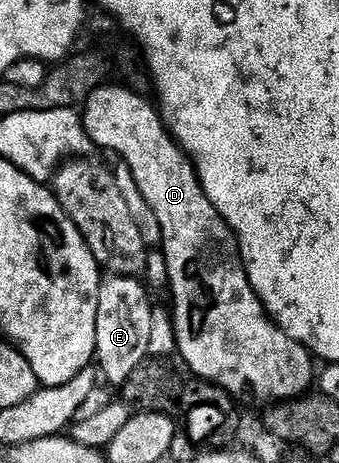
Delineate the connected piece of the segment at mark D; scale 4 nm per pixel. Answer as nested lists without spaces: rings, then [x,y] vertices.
[[[103,84],[94,90],[88,96],[88,100],[84,103],[84,109],[81,111],[82,125],[88,128],[90,139],[94,141],[95,147],[106,150],[115,150],[117,157],[128,164],[128,168],[132,170],[132,176],[138,185],[140,192],[144,196],[144,200],[148,202],[150,208],[156,214],[156,218],[160,222],[160,232],[162,233],[162,243],[160,252],[166,257],[166,274],[170,277],[170,290],[174,293],[174,306],[172,305],[172,315],[174,321],[175,340],[177,342],[177,353],[182,354],[184,361],[190,365],[190,370],[195,379],[203,382],[211,382],[216,384],[220,389],[227,390],[236,400],[242,398],[251,398],[254,402],[266,402],[265,404],[277,404],[279,402],[288,402],[292,398],[301,398],[311,389],[310,386],[315,385],[316,370],[314,374],[314,362],[309,350],[301,346],[295,338],[289,338],[280,327],[274,325],[273,318],[267,314],[262,306],[261,300],[256,296],[256,292],[252,288],[252,284],[246,275],[246,263],[243,262],[241,254],[238,252],[238,237],[230,230],[230,225],[220,216],[220,212],[216,212],[216,208],[212,204],[212,200],[208,200],[208,196],[204,192],[204,188],[200,184],[198,174],[194,171],[194,164],[186,157],[186,153],[182,151],[182,147],[174,140],[173,134],[170,133],[167,123],[164,121],[161,113],[156,109],[153,101],[149,102],[149,97],[141,94],[134,94],[125,85],[110,86],[111,84]]]

